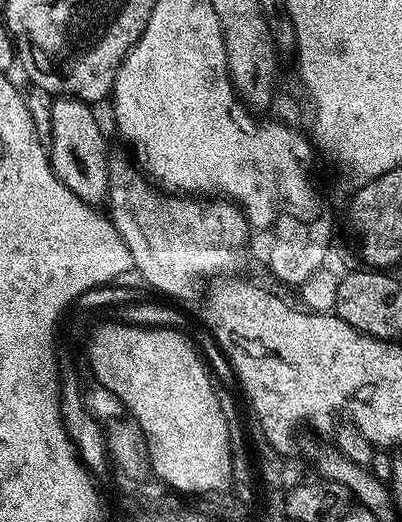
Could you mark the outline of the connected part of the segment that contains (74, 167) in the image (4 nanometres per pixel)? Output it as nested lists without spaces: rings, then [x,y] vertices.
[[[74,97],[56,98],[49,115],[51,143],[47,152],[56,177],[85,204],[104,202],[109,192],[109,154],[92,109]]]

